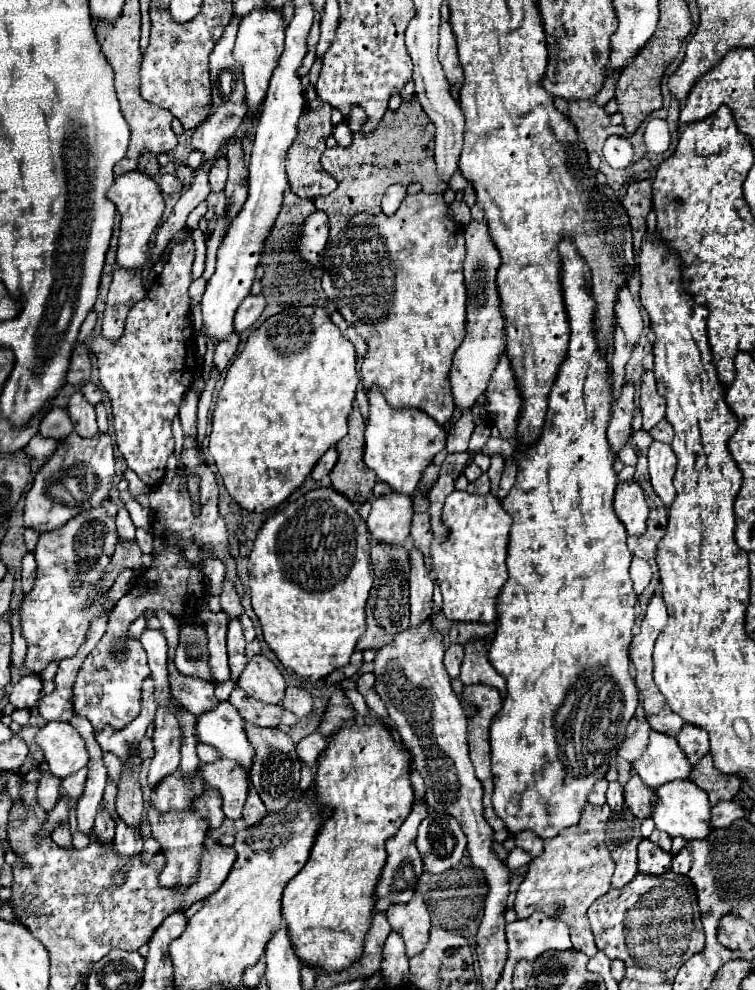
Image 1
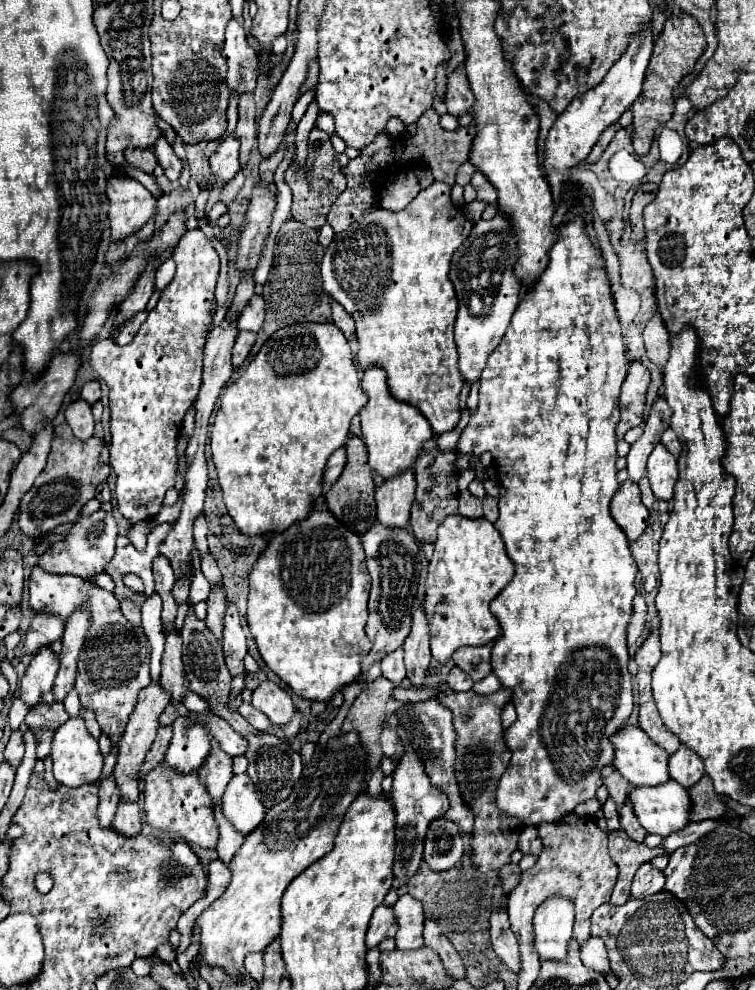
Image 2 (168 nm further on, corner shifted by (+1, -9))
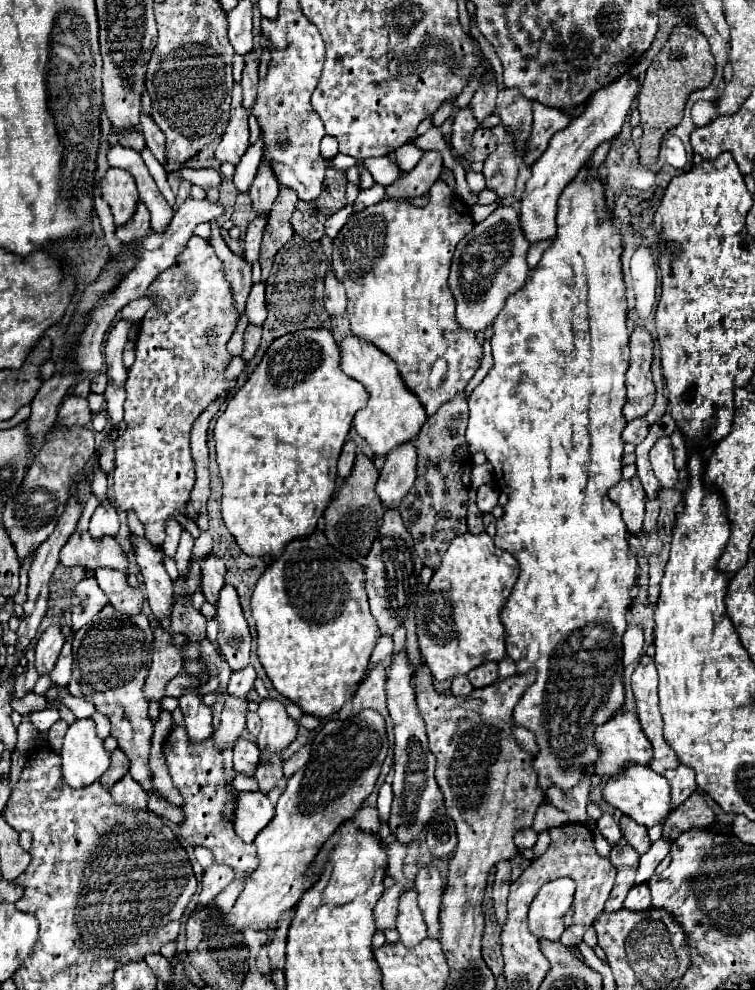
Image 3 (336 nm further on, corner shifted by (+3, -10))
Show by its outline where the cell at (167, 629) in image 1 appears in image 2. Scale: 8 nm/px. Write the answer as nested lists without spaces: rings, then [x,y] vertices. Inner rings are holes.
[[[119,536],[117,538],[117,552],[115,552],[113,560],[105,566],[105,574],[109,574],[113,578],[113,582],[115,582],[115,594],[119,598],[123,598],[123,596],[135,596],[137,604],[141,606],[141,602],[145,602],[147,597],[154,593],[151,562],[159,554],[159,542],[161,542],[161,538],[153,538],[151,536],[149,538],[149,548],[145,552],[137,552],[127,536]],[[129,572],[137,574],[143,580],[145,593],[131,592],[129,588],[125,588],[122,578],[125,574],[129,574]]]

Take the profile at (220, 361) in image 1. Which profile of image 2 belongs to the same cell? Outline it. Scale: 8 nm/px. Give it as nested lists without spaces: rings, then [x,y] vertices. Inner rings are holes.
[[[239,332],[235,348],[233,348],[233,366],[241,366],[245,362],[245,358],[249,356],[255,340],[257,340],[257,334],[253,334],[253,332]]]

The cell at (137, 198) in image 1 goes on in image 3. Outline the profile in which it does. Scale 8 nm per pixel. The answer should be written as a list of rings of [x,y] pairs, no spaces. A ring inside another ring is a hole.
[[[109,167],[105,177],[99,181],[99,189],[101,189],[101,197],[109,203],[113,211],[117,227],[133,217],[133,211],[137,209],[139,193],[135,179],[133,175],[129,175],[129,171]]]

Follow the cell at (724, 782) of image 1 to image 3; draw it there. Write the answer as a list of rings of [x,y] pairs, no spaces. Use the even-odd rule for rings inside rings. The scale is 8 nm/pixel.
[[[697,789],[681,807],[673,809],[667,821],[663,823],[663,837],[665,839],[675,839],[679,833],[689,831],[693,827],[707,827],[715,821],[713,809],[705,803],[703,793]]]

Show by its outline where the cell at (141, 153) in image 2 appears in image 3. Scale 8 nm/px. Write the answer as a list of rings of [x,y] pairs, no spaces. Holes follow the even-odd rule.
[[[123,131],[119,135],[119,143],[123,147],[129,147],[129,149],[137,151],[137,153],[141,153],[145,149],[145,139],[143,139],[143,135],[139,131]]]

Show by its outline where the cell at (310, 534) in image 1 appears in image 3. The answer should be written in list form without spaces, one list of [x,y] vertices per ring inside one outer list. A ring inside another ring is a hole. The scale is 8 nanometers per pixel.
[[[315,529],[303,539],[293,539],[285,551],[271,561],[251,595],[251,617],[257,629],[257,655],[267,677],[283,697],[319,719],[337,713],[343,703],[353,697],[379,637],[377,623],[369,613],[363,581],[361,565],[345,559],[339,551],[333,551],[325,535]]]

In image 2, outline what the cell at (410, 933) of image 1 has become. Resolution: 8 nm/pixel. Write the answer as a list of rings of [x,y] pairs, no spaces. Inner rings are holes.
[[[403,894],[395,906],[395,918],[399,924],[395,942],[399,950],[417,950],[423,948],[423,922],[425,922],[425,912],[423,904],[415,900],[409,894]]]

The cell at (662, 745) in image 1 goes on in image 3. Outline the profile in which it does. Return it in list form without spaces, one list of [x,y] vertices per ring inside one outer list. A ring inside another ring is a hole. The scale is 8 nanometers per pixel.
[[[619,711],[613,719],[599,725],[595,729],[595,741],[601,751],[601,757],[593,765],[597,775],[607,775],[607,777],[617,775],[619,777],[629,765],[649,765],[649,759],[653,759],[653,747],[651,747],[649,739],[645,737],[635,713]]]

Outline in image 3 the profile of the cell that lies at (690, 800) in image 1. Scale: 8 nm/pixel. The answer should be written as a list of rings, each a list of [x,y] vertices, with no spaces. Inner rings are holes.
[[[629,765],[619,777],[611,777],[603,789],[603,799],[645,827],[663,823],[663,819],[671,813],[669,781],[665,781],[663,775],[643,765]]]

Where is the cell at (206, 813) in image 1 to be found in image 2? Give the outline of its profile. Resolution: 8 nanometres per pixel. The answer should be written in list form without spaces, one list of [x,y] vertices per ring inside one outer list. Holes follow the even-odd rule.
[[[213,746],[203,766],[199,768],[199,778],[201,782],[205,782],[213,802],[217,802],[223,796],[223,790],[227,788],[227,782],[233,776],[231,766],[233,766],[233,758],[221,746]]]

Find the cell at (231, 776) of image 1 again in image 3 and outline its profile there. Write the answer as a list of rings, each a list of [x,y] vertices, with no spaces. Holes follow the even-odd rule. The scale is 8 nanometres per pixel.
[[[239,791],[235,797],[235,831],[245,843],[253,843],[257,833],[273,819],[275,807],[261,791]]]

